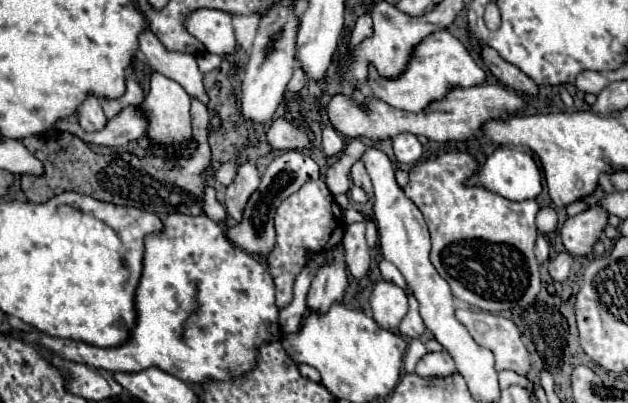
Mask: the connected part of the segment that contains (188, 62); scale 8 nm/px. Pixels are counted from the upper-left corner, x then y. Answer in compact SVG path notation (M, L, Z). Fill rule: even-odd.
M150 30L140 34L140 52L148 58L154 72L178 82L190 96L202 100L204 104L208 102L202 86L202 72L198 70L194 56L166 50L166 46Z

